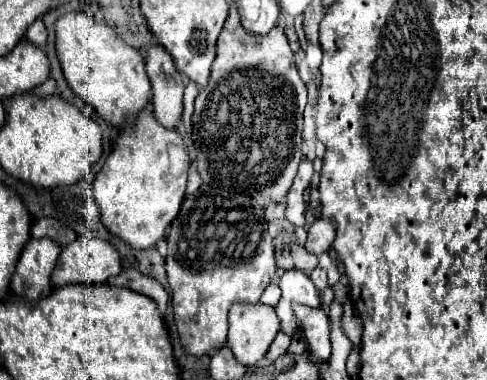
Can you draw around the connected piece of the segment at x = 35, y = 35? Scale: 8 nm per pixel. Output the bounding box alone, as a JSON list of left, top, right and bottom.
[26,19,48,47]

